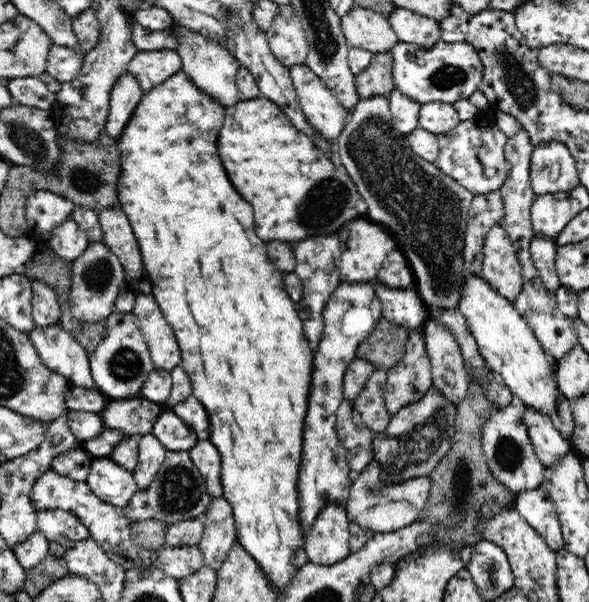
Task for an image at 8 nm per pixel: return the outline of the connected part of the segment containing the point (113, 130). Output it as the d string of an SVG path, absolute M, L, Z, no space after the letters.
M125 69L109 93L109 113L105 123L104 133L119 138L125 130L131 115L136 111L137 103L141 101L144 91L135 76Z

